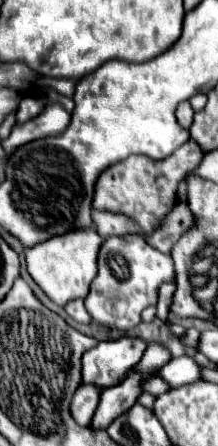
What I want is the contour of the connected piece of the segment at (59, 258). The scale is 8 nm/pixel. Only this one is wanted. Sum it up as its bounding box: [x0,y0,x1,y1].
[26,229,104,305]

